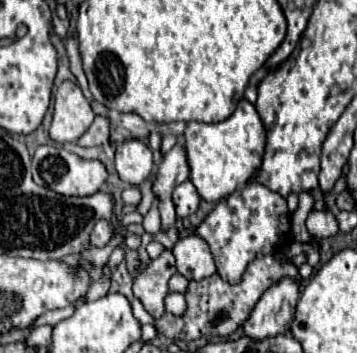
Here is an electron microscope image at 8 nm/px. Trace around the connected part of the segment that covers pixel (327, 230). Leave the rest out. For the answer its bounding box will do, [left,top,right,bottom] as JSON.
[306,210,338,238]

